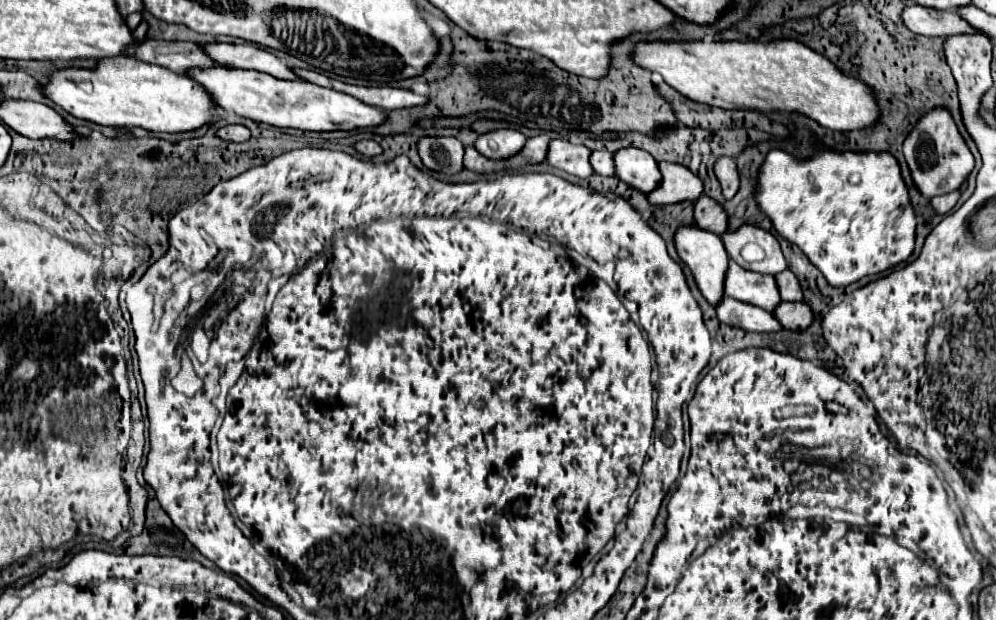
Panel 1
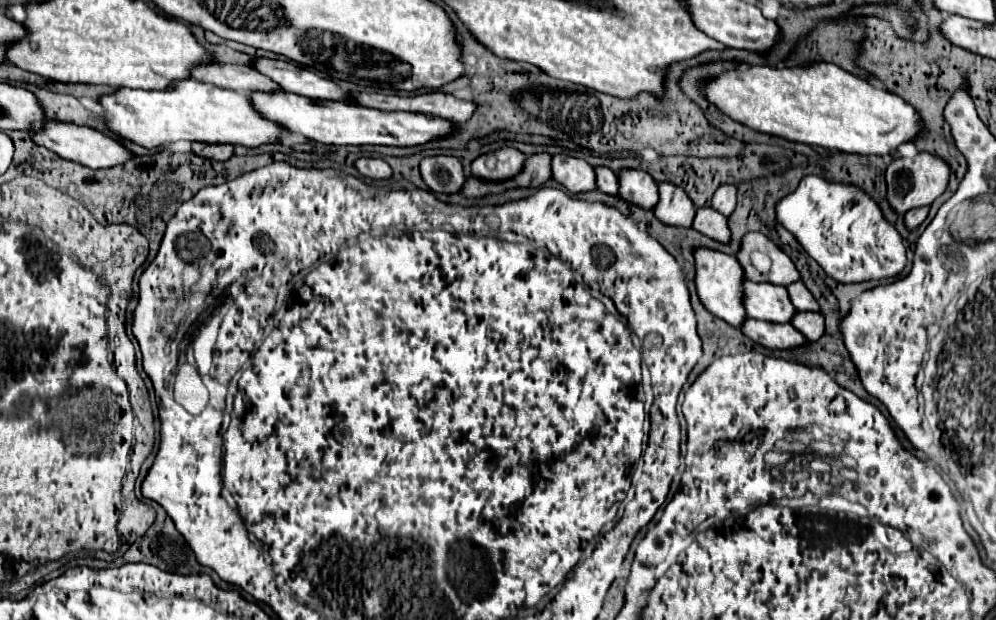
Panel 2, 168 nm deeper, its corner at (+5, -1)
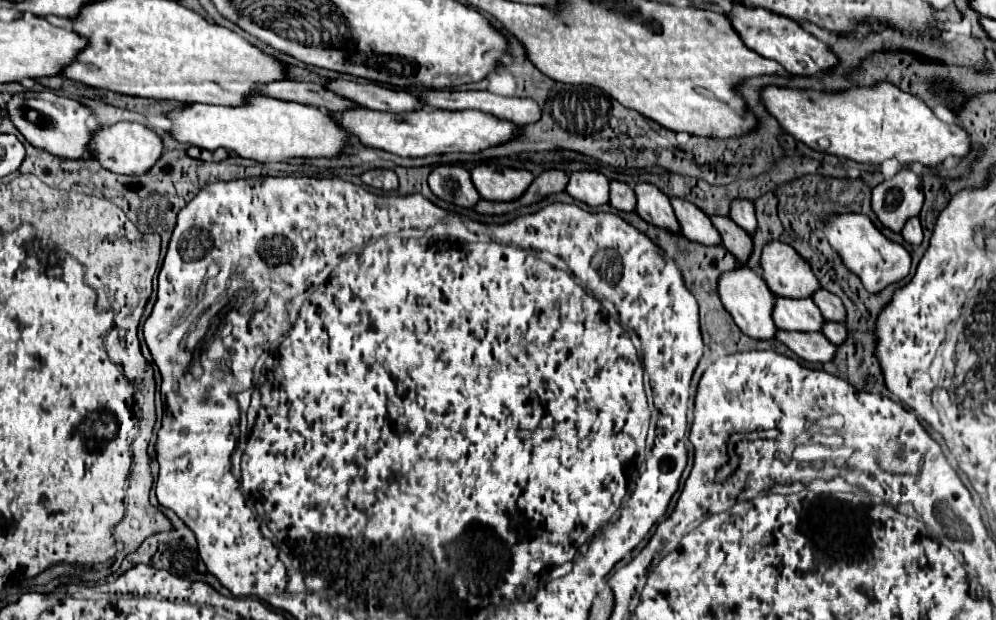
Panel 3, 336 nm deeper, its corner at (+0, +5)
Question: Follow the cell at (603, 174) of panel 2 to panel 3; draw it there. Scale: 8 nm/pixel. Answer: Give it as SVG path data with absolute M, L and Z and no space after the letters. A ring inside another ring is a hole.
M610 182L610 204L622 212L636 212L636 194L628 184Z

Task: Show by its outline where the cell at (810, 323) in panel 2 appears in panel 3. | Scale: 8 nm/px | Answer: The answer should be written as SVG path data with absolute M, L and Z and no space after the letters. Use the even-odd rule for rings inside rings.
M826 322L824 336L826 336L832 344L840 346L840 344L846 342L846 338L848 338L848 330L846 330L844 324L838 324L838 322Z

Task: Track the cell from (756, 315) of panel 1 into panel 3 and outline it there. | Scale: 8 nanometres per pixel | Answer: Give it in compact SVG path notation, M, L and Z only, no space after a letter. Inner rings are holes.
M778 330L776 338L808 362L832 362L836 358L836 346L824 334L786 334L786 330Z

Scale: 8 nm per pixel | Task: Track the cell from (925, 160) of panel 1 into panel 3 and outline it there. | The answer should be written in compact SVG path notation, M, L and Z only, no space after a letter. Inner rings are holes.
M902 168L894 178L884 180L872 190L872 210L882 226L892 232L902 232L904 224L920 214L922 204L920 178L910 168Z

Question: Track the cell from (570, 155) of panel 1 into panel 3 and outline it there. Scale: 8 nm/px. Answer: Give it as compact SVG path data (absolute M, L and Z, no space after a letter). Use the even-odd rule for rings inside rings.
M574 172L566 192L588 206L602 206L610 202L610 182L600 172Z

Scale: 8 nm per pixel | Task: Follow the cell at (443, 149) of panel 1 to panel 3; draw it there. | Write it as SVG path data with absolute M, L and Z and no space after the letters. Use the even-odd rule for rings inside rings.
M438 166L428 176L430 190L440 200L446 200L460 208L474 208L480 200L480 194L470 182L470 172L462 166Z

